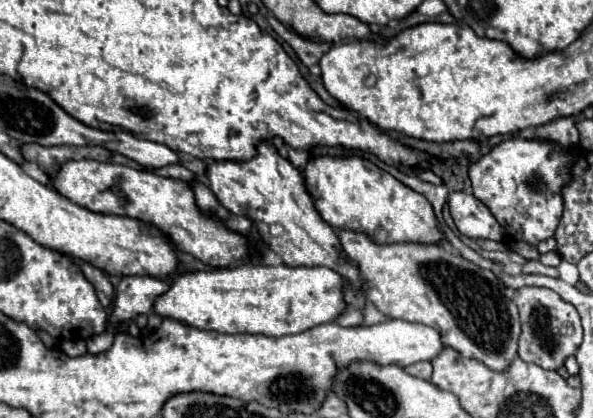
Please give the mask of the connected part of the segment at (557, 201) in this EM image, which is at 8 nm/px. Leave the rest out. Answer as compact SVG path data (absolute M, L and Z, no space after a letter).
M512 137L472 163L468 175L474 197L490 209L494 219L506 231L506 237L538 245L538 241L552 237L558 227L564 203L560 189L568 183L574 161L576 157L568 155L558 143Z

